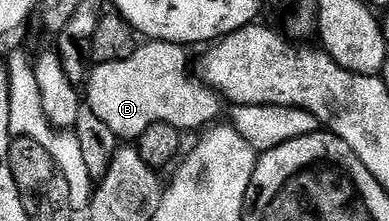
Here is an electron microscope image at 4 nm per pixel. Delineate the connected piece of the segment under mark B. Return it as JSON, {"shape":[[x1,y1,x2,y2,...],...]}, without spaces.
{"shape":[[145,41,126,60,93,65,86,83,86,106,121,140,139,139,150,124,174,124,182,132,203,131,217,121,222,99,188,67,188,53,178,42]]}

